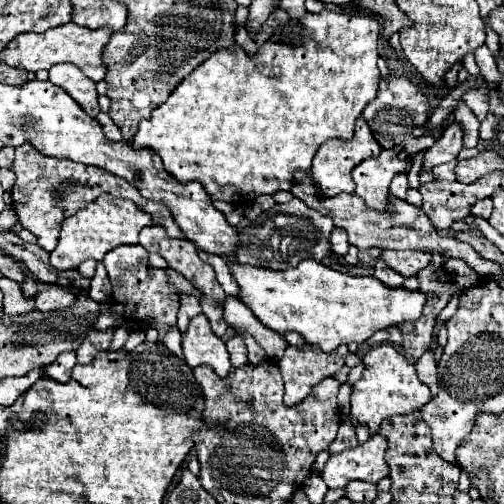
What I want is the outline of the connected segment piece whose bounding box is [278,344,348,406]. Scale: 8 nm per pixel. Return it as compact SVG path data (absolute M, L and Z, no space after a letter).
M304 344L302 348L288 346L284 358L278 362L284 378L284 404L300 404L320 380L332 376L344 366L348 348L340 346L336 352L322 352L318 346Z

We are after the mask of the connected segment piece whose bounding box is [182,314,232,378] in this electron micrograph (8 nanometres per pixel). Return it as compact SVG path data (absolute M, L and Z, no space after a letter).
M198 314L190 320L190 326L182 334L182 350L186 364L192 368L208 364L220 378L224 378L232 366L226 344L212 334L210 322L204 314Z

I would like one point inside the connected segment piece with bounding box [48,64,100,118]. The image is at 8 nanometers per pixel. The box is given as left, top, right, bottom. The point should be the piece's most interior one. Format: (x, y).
(83, 90)

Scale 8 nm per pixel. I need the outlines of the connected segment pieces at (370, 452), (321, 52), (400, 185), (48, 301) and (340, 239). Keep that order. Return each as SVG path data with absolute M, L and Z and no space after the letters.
M374 434L364 444L352 450L330 454L320 476L328 488L344 488L352 480L380 482L382 478L388 476L384 454L386 438Z
M322 10L318 14L306 12L302 18L290 18L288 22L300 22L300 24L282 24L274 30L274 34L258 46L254 56L248 56L246 50L238 44L234 44L230 50L218 50L212 54L210 60L206 60L202 66L198 66L190 76L186 76L176 90L170 94L170 98L152 110L150 118L142 120L138 126L138 132L134 136L132 146L134 148L150 148L154 154L158 154L164 162L164 168L178 180L178 182L200 182L210 198L226 200L226 202L242 202L242 200L254 200L260 194L274 194L278 190L290 190L292 188L292 172L294 170L310 170L312 158L322 142L328 138L342 138L350 140L354 134L354 122L366 108L366 104L374 98L380 82L380 70L376 66L378 60L378 34L380 24L372 16L352 16L352 14L340 14Z
M398 174L390 184L390 194L394 194L394 198L404 198L406 200L406 190L408 190L408 176Z
M46 286L42 288L42 292L36 294L36 308L40 312L48 312L48 310L64 310L68 306L74 304L76 296L60 286Z
M336 228L334 234L330 234L330 248L332 248L334 254L340 254L340 256L344 256L348 252L350 244L348 244L348 238L346 238L346 234L342 230Z

